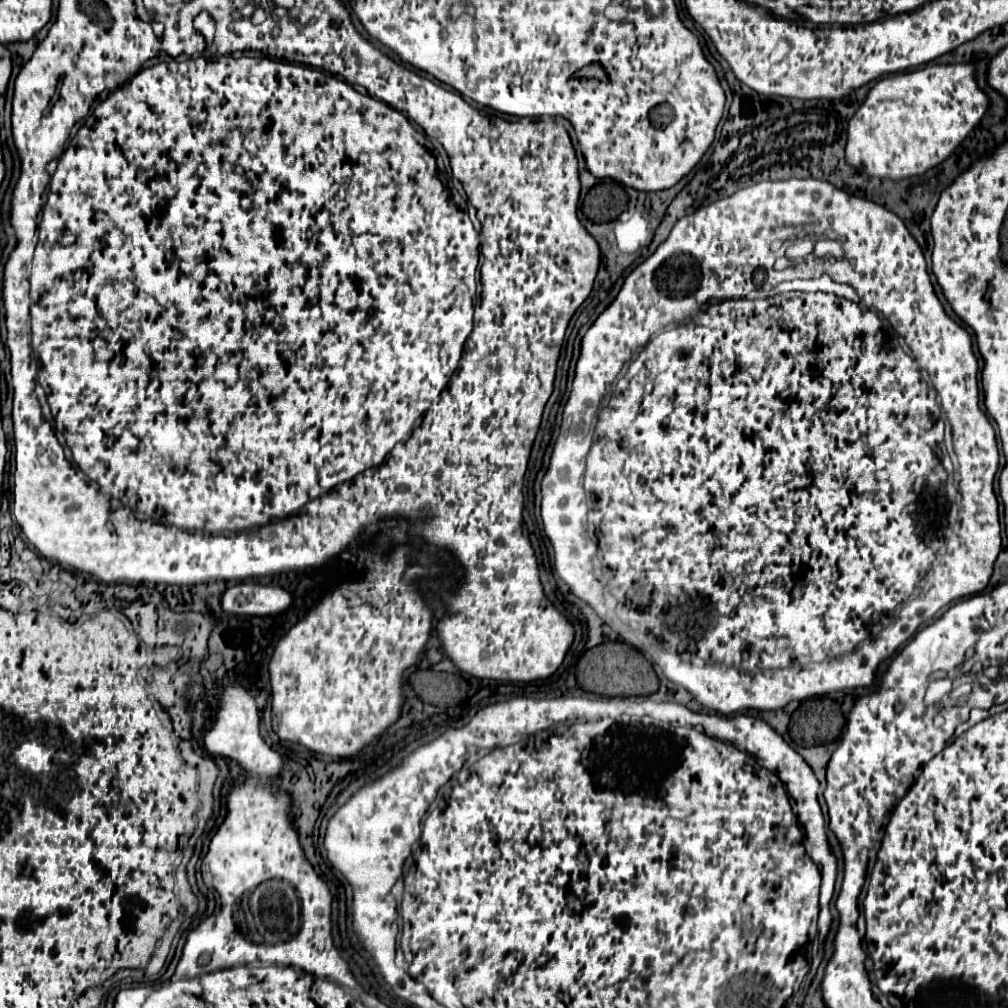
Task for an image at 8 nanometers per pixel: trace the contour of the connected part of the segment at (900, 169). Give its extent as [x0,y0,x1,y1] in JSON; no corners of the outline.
[845,65,989,179]

